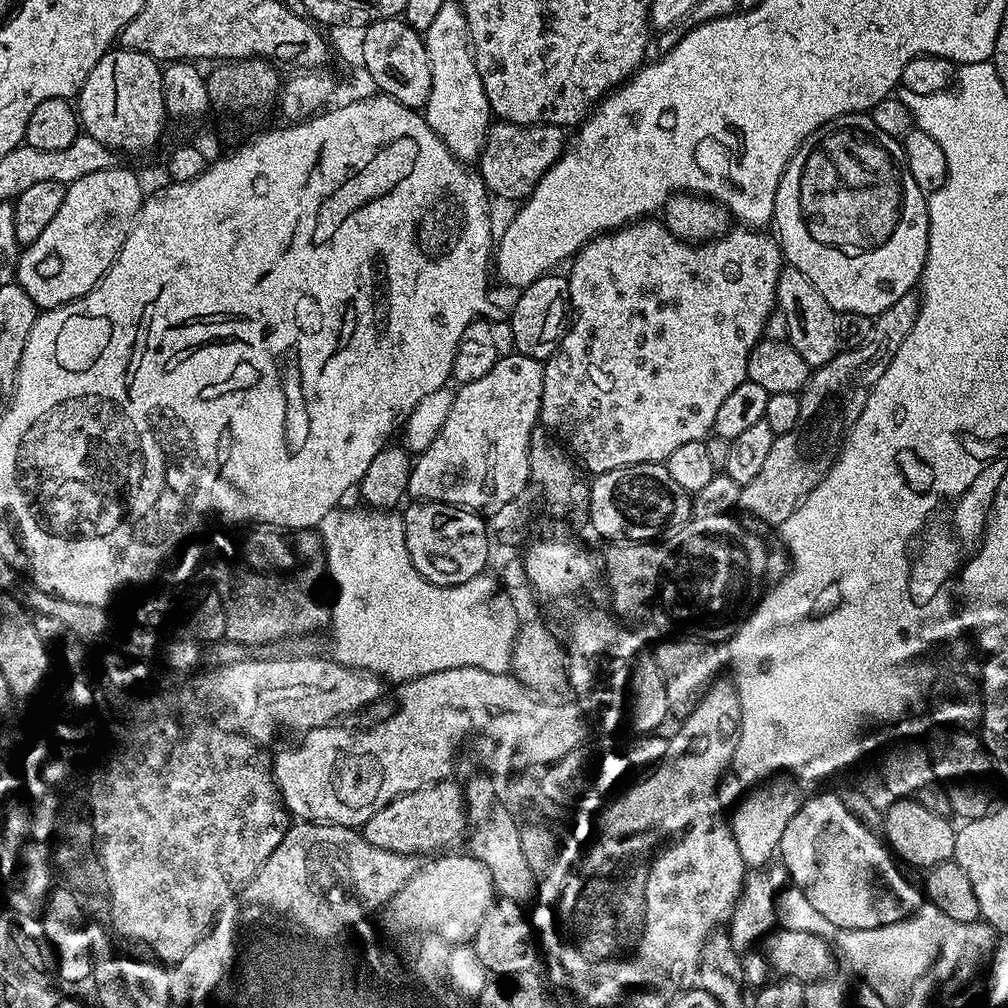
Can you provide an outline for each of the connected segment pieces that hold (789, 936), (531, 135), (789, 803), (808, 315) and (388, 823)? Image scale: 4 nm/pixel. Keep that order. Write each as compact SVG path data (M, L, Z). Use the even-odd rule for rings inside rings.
M785 928L773 930L764 937L763 948L764 952L748 950L743 953L745 985L763 986L769 983L768 971L772 971L773 977L799 980L801 984L807 986L813 980L829 979L835 973L832 971L835 970L836 964L838 965L837 953L829 941L822 939L821 936L806 934L802 930L786 930Z
M495 121L489 125L486 142L480 152L478 175L484 187L495 197L498 195L506 200L522 202L533 192L542 174L560 160L565 143L566 132L561 125Z
M768 778L755 785L731 813L732 833L734 840L738 842L738 850L742 850L745 865L764 866L771 856L773 859L777 855L782 842L782 830L786 830L790 818L794 818L794 814L798 814L798 810L804 805L805 793L800 793L801 785L795 779L776 779L780 778Z
M791 266L781 267L778 286L776 287L776 308L786 314L788 343L806 358L809 369L821 368L830 358L834 358L840 348L838 342L838 326L836 325L836 311L818 294L818 289L802 274L802 270Z
M451 779L441 780L438 784L399 796L363 824L363 836L379 849L400 855L436 854L447 849L444 848L447 844L454 843L460 835L461 839L466 832L464 789L459 783L452 783Z

